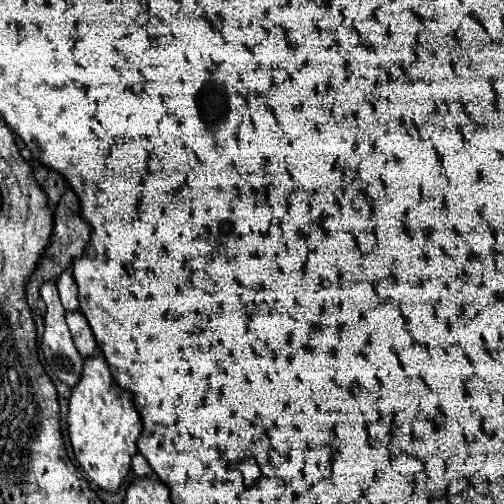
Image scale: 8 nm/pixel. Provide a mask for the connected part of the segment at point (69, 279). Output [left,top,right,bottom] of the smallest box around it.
[57,270,79,310]

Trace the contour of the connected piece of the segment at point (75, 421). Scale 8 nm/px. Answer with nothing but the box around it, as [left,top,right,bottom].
[67,354,143,492]

